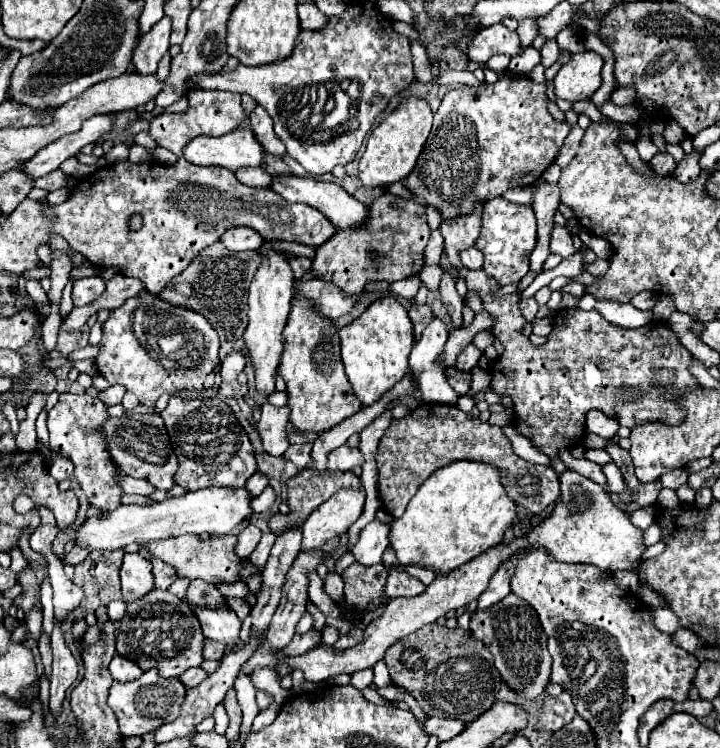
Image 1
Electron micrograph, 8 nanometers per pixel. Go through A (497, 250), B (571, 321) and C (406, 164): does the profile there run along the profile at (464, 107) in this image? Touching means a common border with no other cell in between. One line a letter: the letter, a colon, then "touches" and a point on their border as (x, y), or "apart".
A: touches (493, 198)
B: touches (466, 213)
C: touches (422, 149)

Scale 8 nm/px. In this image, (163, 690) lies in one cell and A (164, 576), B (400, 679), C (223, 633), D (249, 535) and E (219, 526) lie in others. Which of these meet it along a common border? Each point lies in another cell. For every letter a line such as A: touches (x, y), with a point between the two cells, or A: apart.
A: apart
B: apart
C: apart
D: apart
E: apart

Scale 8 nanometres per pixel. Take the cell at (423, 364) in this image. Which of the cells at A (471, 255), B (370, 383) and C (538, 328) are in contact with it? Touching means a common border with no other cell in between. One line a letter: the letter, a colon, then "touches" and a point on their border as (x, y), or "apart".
A: apart
B: touches (409, 356)
C: apart

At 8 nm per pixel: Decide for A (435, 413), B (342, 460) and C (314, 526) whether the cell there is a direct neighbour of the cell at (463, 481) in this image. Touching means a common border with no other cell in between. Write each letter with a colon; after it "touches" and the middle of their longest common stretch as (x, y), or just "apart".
A: touches (458, 461)
B: apart
C: apart

